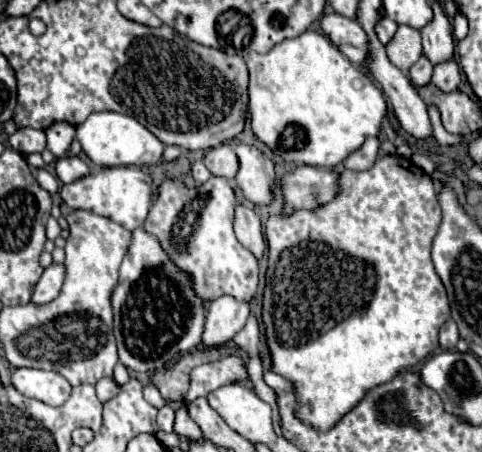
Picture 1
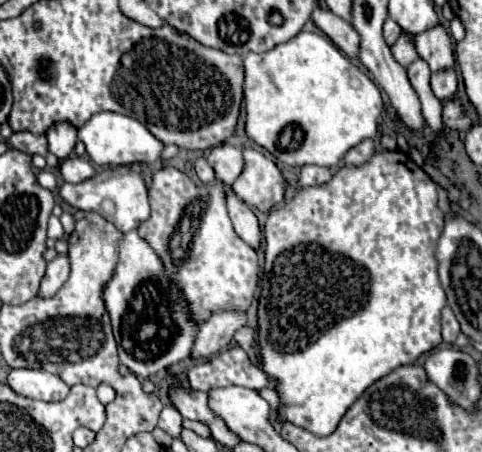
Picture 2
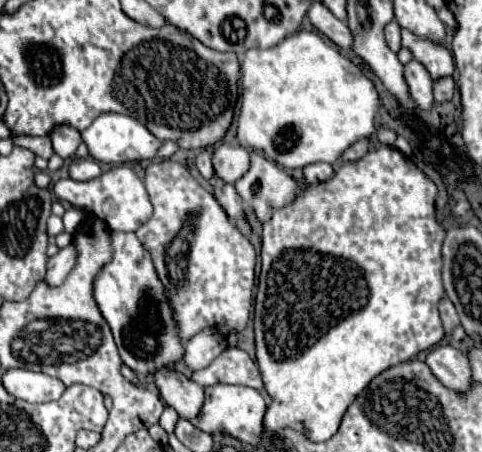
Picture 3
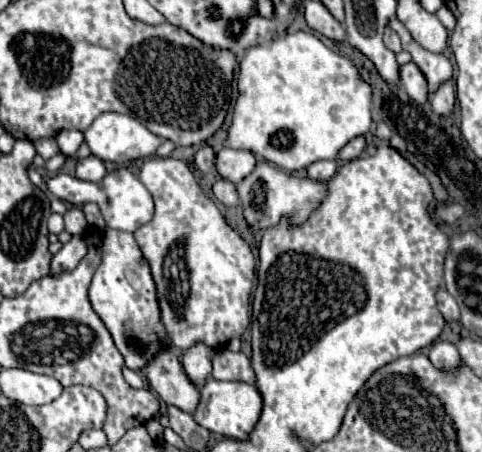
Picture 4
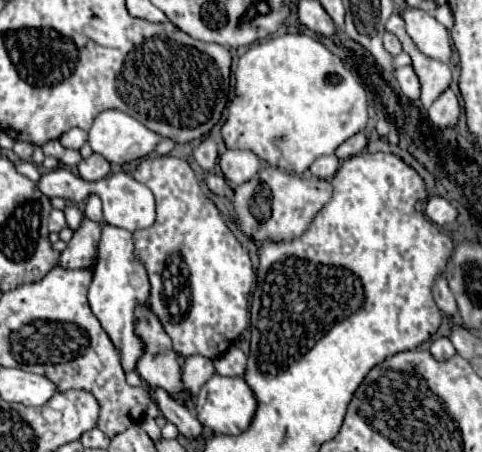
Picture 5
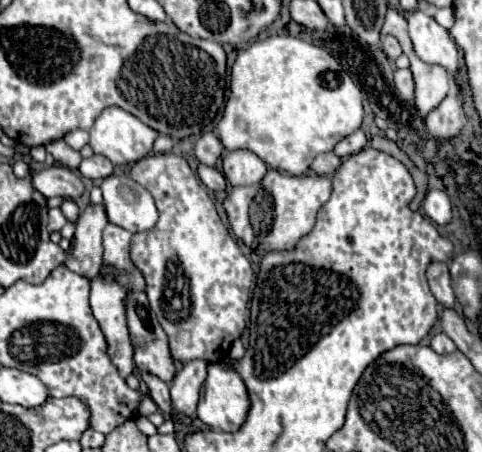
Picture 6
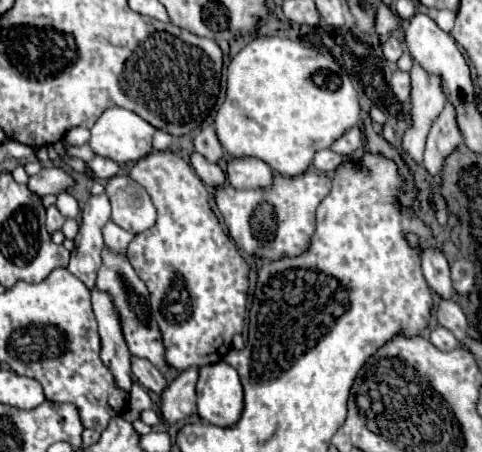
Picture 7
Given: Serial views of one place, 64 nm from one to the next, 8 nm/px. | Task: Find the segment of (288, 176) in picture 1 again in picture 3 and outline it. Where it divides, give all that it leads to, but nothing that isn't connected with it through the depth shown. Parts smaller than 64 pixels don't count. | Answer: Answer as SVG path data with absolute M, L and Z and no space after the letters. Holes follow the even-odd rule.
M310 164L304 168L304 180L306 184L320 184L330 180L334 174L330 164Z

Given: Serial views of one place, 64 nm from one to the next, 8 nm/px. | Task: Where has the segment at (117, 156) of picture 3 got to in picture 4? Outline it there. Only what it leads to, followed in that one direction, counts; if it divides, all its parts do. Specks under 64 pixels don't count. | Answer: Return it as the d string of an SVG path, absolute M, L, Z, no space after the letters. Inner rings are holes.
M104 112L100 114L92 126L84 132L84 140L90 146L90 152L104 160L104 162L114 162L114 164L122 164L122 162L130 162L136 158L148 158L156 154L156 148L162 144L162 138L158 138L156 134L152 134L148 128L144 128L136 118L132 116L124 116L118 112Z

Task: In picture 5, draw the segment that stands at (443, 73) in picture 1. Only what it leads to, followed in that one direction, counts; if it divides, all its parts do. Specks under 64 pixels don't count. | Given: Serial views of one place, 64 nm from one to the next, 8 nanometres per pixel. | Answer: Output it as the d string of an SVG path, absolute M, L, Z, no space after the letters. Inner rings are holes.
M450 88L444 90L434 100L434 104L428 108L428 116L430 116L430 122L438 128L454 126L458 122L458 116L460 116L460 106L458 106L456 94Z

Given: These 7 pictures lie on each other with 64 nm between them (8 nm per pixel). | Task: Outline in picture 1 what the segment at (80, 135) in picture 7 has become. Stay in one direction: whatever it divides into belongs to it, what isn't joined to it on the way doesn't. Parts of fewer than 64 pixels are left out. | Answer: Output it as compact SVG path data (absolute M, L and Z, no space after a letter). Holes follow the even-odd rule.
M56 122L46 130L46 136L48 136L48 150L56 158L62 158L76 136L76 128L68 122Z

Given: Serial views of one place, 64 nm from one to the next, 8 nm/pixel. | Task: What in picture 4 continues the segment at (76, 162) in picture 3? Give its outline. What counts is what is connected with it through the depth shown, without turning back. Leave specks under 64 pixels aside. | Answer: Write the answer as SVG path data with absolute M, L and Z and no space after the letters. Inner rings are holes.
M88 156L84 160L76 162L76 178L80 180L90 180L90 182L100 182L106 176L104 162L96 156Z

